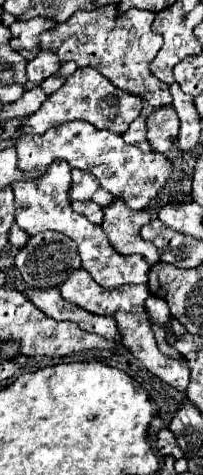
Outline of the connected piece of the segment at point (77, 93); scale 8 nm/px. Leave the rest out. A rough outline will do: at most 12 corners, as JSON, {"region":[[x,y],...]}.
{"region":[[78,69],[22,133],[80,119],[122,135],[142,111],[96,69]]}

